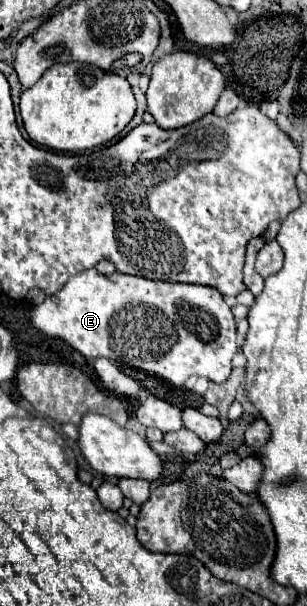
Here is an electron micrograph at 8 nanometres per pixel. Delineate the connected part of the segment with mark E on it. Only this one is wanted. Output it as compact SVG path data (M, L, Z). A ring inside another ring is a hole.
M89 268L71 276L61 290L47 296L41 304L31 306L29 320L45 336L73 346L88 362L98 357L117 360L167 378L175 386L183 386L189 376L203 376L215 384L223 384L233 370L231 360L237 354L237 328L231 308L223 302L219 290L201 284L155 282L121 272L103 276L95 268ZM93 348L97 348L95 356Z

